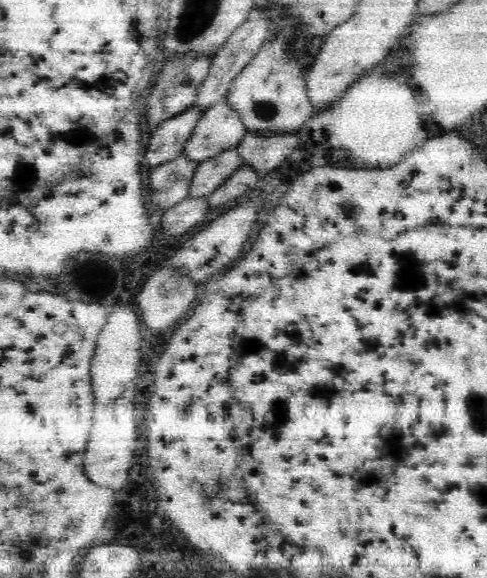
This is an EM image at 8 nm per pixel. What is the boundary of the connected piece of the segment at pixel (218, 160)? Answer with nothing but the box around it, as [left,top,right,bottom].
[188,148,244,198]

